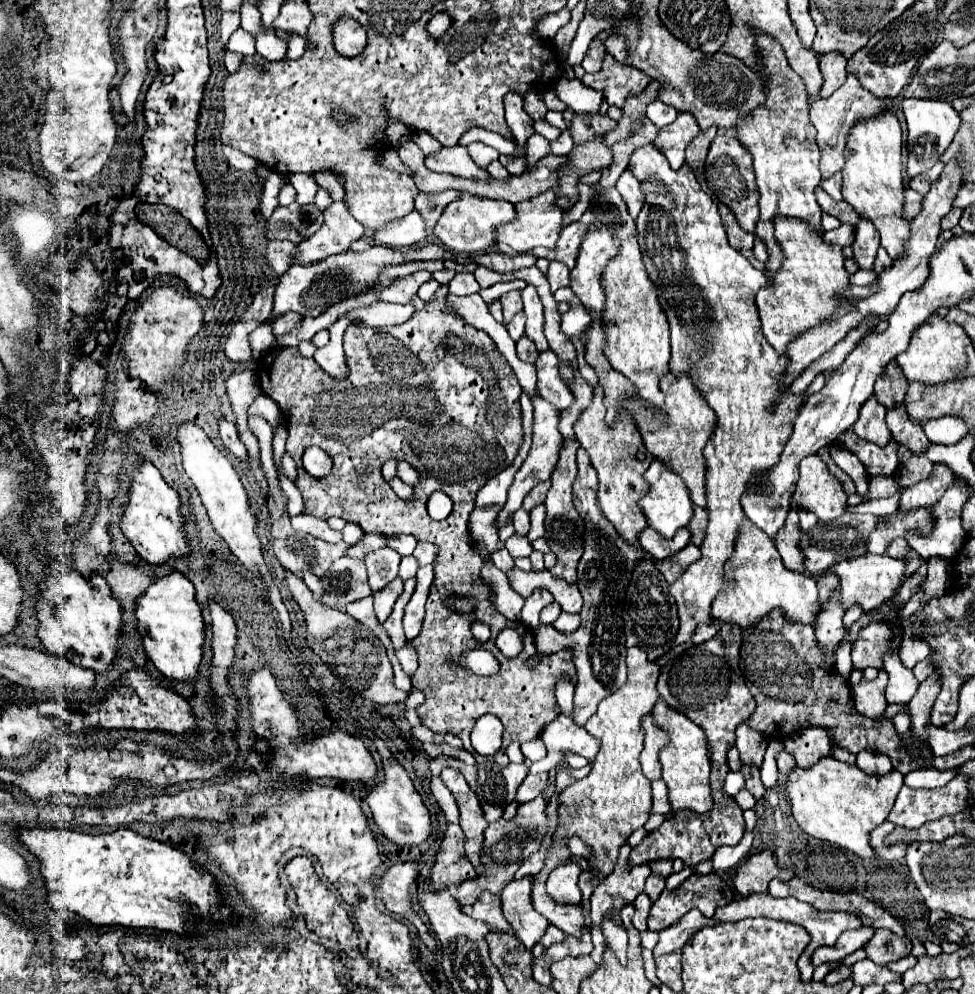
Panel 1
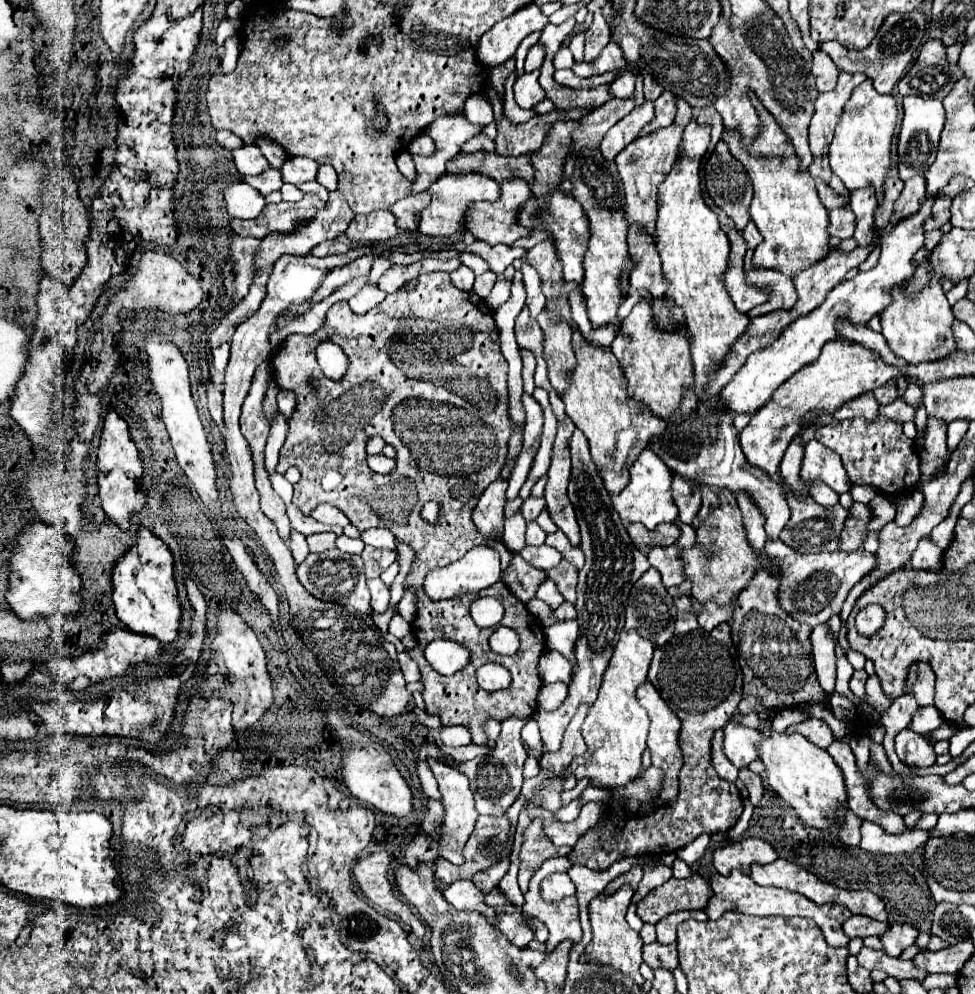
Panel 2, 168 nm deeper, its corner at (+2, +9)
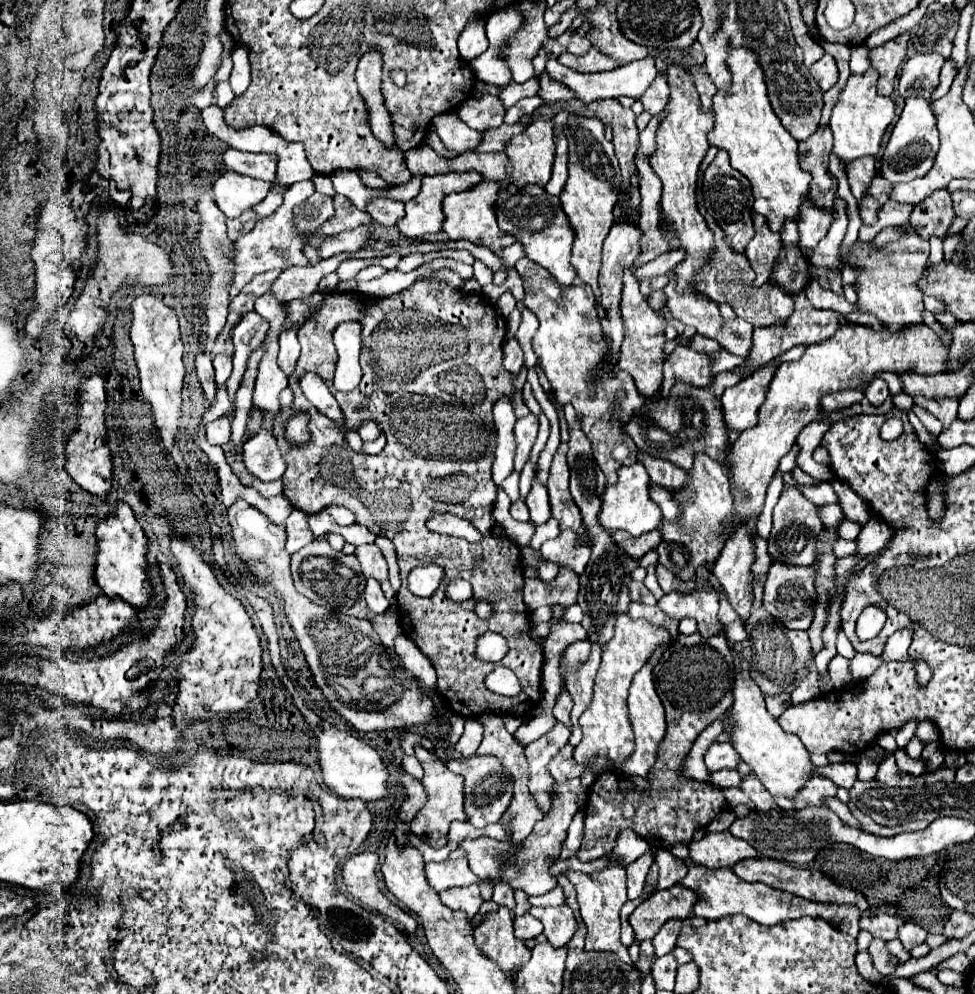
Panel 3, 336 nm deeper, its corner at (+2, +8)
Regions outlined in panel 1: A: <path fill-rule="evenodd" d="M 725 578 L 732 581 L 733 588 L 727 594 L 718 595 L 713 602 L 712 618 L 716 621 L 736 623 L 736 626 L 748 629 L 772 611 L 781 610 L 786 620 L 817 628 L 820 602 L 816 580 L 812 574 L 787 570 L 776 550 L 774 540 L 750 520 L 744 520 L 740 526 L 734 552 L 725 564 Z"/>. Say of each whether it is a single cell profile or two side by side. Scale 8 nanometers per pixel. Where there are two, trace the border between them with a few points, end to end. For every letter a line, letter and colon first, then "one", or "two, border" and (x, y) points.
A: one

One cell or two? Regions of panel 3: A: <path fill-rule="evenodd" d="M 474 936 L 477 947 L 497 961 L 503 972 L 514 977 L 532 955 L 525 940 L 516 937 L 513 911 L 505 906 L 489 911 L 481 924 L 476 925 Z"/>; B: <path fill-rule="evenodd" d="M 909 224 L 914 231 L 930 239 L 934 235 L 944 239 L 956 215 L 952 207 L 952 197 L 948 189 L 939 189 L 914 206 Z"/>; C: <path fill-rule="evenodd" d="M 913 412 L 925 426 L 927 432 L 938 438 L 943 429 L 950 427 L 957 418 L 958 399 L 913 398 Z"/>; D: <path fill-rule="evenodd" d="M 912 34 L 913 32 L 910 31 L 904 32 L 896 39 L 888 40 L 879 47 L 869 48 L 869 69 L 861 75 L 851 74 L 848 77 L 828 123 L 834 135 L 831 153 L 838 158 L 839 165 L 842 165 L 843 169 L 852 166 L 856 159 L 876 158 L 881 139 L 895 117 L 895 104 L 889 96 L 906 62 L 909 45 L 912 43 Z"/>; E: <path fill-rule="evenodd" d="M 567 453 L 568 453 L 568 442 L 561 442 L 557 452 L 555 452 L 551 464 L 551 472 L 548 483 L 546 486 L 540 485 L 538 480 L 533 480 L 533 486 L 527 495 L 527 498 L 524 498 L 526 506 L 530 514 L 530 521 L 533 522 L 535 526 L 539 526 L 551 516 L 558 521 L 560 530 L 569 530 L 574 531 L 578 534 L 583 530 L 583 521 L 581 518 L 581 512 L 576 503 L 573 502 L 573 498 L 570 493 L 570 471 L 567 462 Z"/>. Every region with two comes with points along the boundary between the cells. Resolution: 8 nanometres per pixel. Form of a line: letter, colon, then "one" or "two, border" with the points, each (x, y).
A: one
B: one
C: two, border (914, 405), (916, 404), (932, 414), (938, 420), (942, 429)
D: two, border (870, 67), (875, 69), (878, 75), (875, 86), (876, 92), (888, 96)
E: two, border (546, 486), (548, 501), (552, 515)

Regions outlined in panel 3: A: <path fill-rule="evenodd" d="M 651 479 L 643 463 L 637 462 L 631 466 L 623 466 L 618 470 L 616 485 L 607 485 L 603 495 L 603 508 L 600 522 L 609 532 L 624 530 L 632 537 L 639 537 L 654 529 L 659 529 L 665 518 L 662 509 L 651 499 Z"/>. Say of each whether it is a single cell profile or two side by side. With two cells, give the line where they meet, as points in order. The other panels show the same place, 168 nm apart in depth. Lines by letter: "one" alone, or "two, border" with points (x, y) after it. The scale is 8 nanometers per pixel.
A: one

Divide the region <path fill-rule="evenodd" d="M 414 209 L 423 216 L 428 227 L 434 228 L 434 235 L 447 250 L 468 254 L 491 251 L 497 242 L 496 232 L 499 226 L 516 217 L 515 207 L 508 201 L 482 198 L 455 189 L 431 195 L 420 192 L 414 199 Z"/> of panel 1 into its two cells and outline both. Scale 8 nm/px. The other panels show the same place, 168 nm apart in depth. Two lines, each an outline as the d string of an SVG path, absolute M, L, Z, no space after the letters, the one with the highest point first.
M446 189L431 195L420 192L414 199L414 209L423 216L424 222L427 222L428 227L434 228L434 224L443 214L445 207L452 201L456 201L461 194L462 191L455 189Z
M462 192L456 201L449 203L443 210L443 214L434 224L434 235L452 252L468 254L488 252L497 242L496 232L499 226L511 222L515 217L515 207L508 201L487 199Z

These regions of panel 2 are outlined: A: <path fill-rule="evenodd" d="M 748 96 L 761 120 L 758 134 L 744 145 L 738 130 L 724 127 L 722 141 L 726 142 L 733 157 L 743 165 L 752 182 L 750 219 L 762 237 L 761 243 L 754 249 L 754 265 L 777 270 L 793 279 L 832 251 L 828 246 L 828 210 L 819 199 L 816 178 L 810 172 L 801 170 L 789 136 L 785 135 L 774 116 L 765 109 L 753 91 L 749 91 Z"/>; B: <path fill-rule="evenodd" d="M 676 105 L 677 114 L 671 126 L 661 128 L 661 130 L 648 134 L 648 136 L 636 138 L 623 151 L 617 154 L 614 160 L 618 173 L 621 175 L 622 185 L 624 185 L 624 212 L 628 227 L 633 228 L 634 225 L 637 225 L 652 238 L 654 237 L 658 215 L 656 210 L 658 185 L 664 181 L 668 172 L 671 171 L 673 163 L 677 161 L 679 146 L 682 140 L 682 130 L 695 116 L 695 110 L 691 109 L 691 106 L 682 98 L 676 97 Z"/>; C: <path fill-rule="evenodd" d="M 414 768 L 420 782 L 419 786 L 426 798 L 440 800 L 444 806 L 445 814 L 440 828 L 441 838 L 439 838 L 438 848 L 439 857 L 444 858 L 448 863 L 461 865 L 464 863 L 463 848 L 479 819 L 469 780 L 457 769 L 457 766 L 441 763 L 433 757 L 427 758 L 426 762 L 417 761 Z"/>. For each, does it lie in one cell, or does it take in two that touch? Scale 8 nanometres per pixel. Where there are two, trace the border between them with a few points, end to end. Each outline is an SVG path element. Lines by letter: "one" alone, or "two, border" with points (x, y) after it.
A: one
B: one
C: two, border (426, 762), (436, 781), (440, 792), (440, 799)

